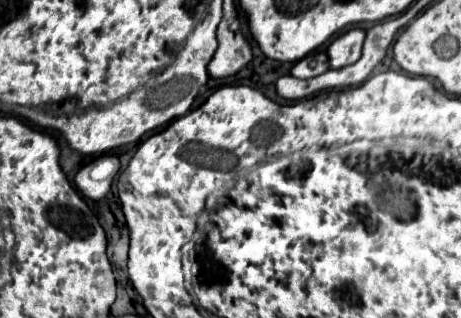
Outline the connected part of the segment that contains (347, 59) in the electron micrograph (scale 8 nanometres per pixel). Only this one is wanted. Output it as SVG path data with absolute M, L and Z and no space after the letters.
M352 28L344 34L340 34L330 46L328 46L328 56L330 56L330 68L342 68L346 64L354 64L360 60L362 44L364 44L366 32L362 28Z

